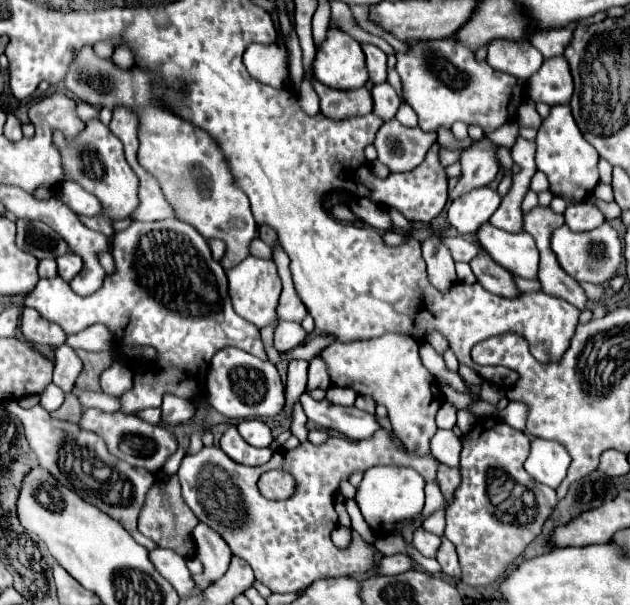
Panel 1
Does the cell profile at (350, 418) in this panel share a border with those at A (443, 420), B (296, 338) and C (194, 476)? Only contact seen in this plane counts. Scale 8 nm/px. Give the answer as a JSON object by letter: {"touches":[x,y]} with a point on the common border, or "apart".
{"A":"apart","B":"apart","C":{"touches":[362,439]}}

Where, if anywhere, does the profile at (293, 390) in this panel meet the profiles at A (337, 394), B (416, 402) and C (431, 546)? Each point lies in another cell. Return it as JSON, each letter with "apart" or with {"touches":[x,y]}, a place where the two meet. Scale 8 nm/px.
{"A":"apart","B":{"touches":[307,376]},"C":"apart"}

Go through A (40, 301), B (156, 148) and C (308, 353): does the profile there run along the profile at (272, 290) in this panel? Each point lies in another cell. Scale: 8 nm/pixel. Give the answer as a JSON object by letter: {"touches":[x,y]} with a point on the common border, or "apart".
{"A":{"touches":[234,307]},"B":{"touches":[238,263]},"C":"apart"}

